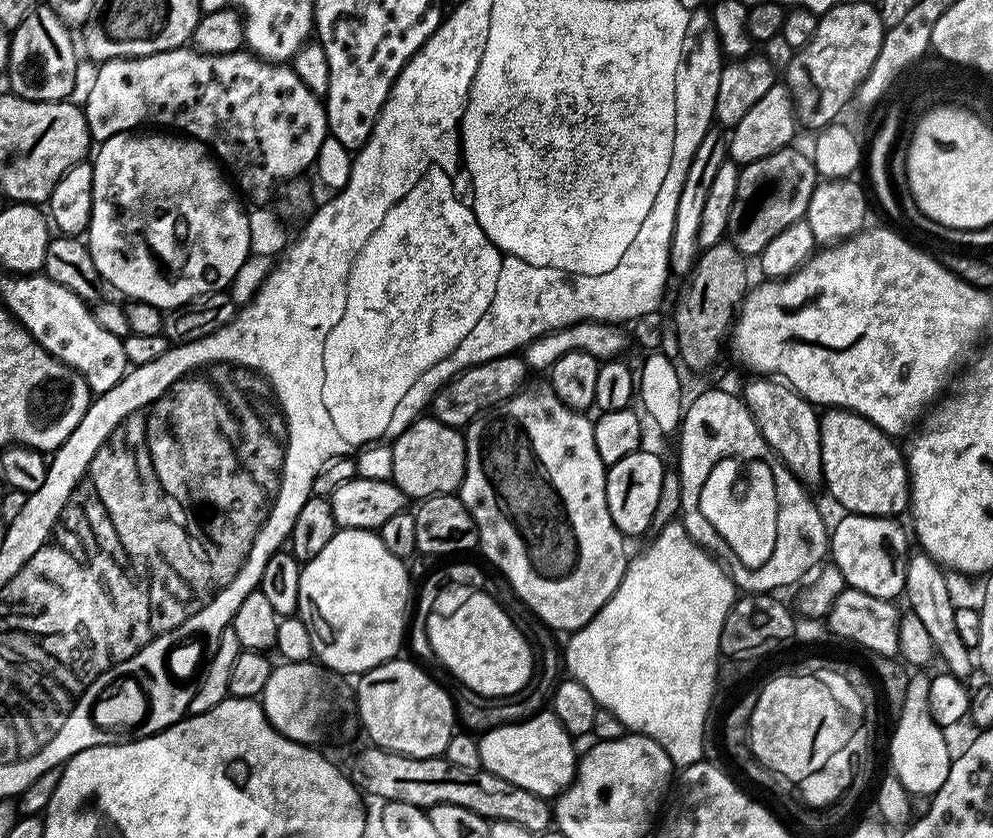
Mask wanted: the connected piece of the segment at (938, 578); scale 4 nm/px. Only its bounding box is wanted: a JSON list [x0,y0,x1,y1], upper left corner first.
[903,550,974,678]

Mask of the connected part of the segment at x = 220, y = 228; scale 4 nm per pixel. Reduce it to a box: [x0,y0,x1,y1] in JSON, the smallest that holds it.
[86,132,252,310]

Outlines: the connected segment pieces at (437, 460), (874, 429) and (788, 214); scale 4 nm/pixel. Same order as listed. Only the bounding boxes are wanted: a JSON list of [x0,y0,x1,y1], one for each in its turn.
[[390,414,466,502],[819,409,912,518],[727,146,818,258]]

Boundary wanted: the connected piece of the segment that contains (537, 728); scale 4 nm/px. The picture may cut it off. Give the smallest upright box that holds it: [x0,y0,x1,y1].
[479,710,578,798]

